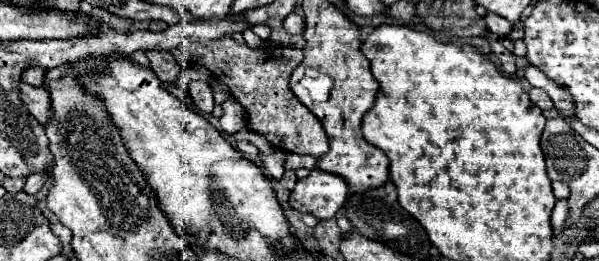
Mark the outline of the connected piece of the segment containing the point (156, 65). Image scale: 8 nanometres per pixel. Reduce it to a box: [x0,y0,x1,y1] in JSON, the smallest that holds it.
[146,51,182,83]

